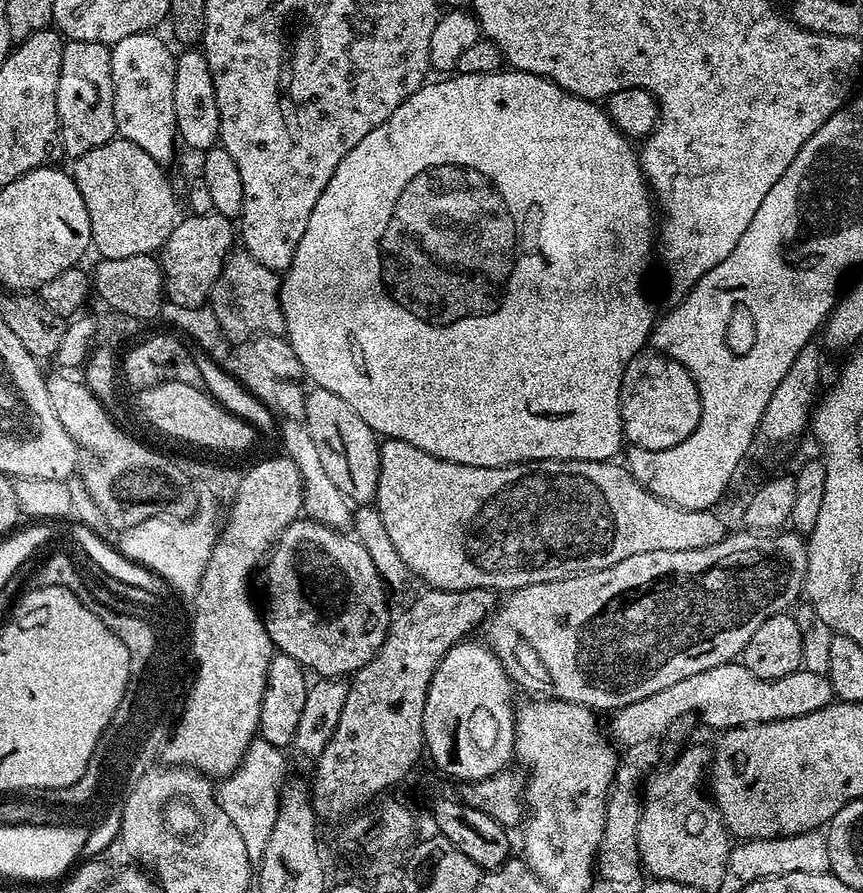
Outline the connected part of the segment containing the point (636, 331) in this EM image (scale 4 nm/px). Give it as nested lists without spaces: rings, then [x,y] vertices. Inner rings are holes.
[[[501,70],[501,71],[498,71],[498,72],[487,72],[487,73],[486,73],[486,74],[474,74],[474,73],[473,73],[473,72],[461,72],[461,73],[459,73],[459,74],[452,74],[452,75],[449,75],[449,76],[448,76],[448,77],[447,77],[447,78],[440,78],[440,81],[438,81],[438,82],[437,82],[437,84],[432,84],[432,83],[433,83],[433,82],[428,82],[428,83],[425,83],[425,85],[424,85],[424,87],[422,87],[422,88],[420,88],[420,89],[418,89],[418,91],[416,91],[416,92],[415,92],[415,94],[414,94],[414,95],[412,95],[412,96],[411,96],[411,97],[410,97],[410,98],[406,98],[406,102],[402,102],[402,106],[398,106],[398,110],[394,110],[394,114],[390,114],[390,118],[389,118],[389,119],[388,119],[388,120],[387,120],[387,121],[386,121],[386,122],[382,122],[382,126],[378,126],[378,127],[377,127],[377,128],[375,128],[375,129],[374,129],[374,130],[370,130],[370,134],[366,134],[366,138],[362,138],[362,142],[358,142],[358,146],[354,146],[354,150],[350,150],[350,154],[346,154],[346,158],[342,158],[342,162],[338,162],[338,170],[334,170],[334,178],[330,178],[330,182],[326,182],[326,190],[322,190],[322,198],[318,198],[318,202],[316,202],[316,203],[315,203],[315,204],[314,204],[314,210],[313,210],[313,211],[312,211],[312,213],[311,213],[311,214],[310,214],[310,222],[306,222],[306,230],[305,230],[305,231],[304,231],[304,233],[303,233],[303,234],[302,234],[302,242],[298,242],[298,250],[297,250],[297,251],[296,251],[296,253],[295,253],[295,254],[294,254],[294,258],[293,258],[293,259],[292,259],[292,265],[290,265],[290,266],[289,266],[289,267],[288,267],[288,271],[287,271],[287,272],[285,272],[285,273],[283,273],[283,276],[282,276],[282,283],[281,283],[281,286],[280,286],[280,305],[281,305],[281,306],[282,306],[282,310],[283,310],[283,311],[284,311],[284,326],[285,326],[285,329],[286,329],[286,338],[287,338],[287,340],[288,340],[288,341],[289,341],[289,342],[291,342],[291,343],[292,343],[292,345],[293,345],[293,346],[294,346],[294,354],[298,354],[298,362],[302,362],[302,366],[303,366],[303,367],[304,367],[304,375],[305,375],[305,377],[307,377],[307,379],[308,379],[308,380],[309,380],[309,381],[310,381],[310,380],[311,380],[311,379],[312,379],[312,380],[313,380],[313,381],[312,381],[312,382],[311,382],[311,383],[312,383],[312,384],[313,384],[313,385],[315,385],[315,387],[317,387],[317,388],[325,388],[325,389],[326,389],[326,390],[330,390],[330,394],[338,394],[338,395],[339,395],[339,396],[340,396],[340,397],[342,397],[342,398],[343,398],[343,399],[344,399],[344,401],[346,401],[346,402],[350,402],[350,406],[354,406],[354,414],[358,414],[358,418],[362,418],[362,422],[366,422],[366,426],[370,426],[370,427],[371,427],[371,428],[373,428],[373,429],[374,429],[374,430],[375,430],[375,432],[376,432],[376,435],[377,435],[377,437],[380,437],[380,438],[387,438],[387,439],[389,439],[389,440],[401,440],[401,441],[402,441],[402,442],[410,442],[410,446],[418,446],[418,450],[426,450],[426,454],[430,454],[430,455],[431,455],[431,456],[433,456],[433,457],[434,457],[434,458],[438,458],[438,459],[439,459],[439,460],[445,460],[445,461],[446,461],[446,462],[454,462],[454,463],[455,463],[455,464],[461,464],[461,465],[462,465],[462,466],[490,466],[490,467],[491,467],[491,468],[497,468],[497,467],[498,467],[498,466],[510,466],[510,465],[511,465],[511,464],[525,464],[525,463],[526,463],[526,462],[530,462],[530,461],[531,461],[531,460],[610,460],[610,461],[615,461],[615,460],[616,460],[616,459],[617,459],[617,457],[619,457],[619,456],[616,456],[616,455],[618,455],[618,454],[619,454],[619,452],[620,452],[620,447],[622,447],[622,448],[621,448],[621,452],[622,452],[622,449],[623,449],[623,448],[624,448],[624,447],[625,447],[625,444],[626,444],[626,437],[625,437],[625,435],[624,435],[624,424],[623,424],[623,419],[622,419],[622,417],[620,417],[620,382],[621,382],[621,380],[622,380],[622,378],[623,378],[623,372],[624,372],[624,371],[625,371],[625,370],[626,370],[626,368],[627,368],[627,364],[628,364],[628,363],[629,363],[629,362],[630,362],[630,360],[631,360],[631,359],[632,359],[632,358],[634,358],[634,357],[635,357],[635,356],[636,356],[636,355],[638,355],[638,354],[639,354],[639,352],[643,352],[643,351],[645,351],[645,348],[646,348],[646,345],[647,345],[647,344],[648,344],[648,343],[649,343],[649,340],[650,340],[650,337],[651,337],[651,334],[652,334],[652,329],[653,329],[653,327],[654,327],[654,315],[653,315],[653,316],[652,316],[652,304],[651,304],[651,302],[650,302],[650,301],[648,301],[648,296],[647,296],[647,294],[646,294],[646,293],[644,293],[644,284],[643,284],[643,282],[642,282],[642,281],[640,281],[640,268],[644,268],[644,267],[646,267],[646,266],[647,266],[647,264],[648,264],[648,255],[650,255],[650,254],[651,254],[651,252],[652,252],[652,255],[653,255],[653,252],[654,252],[654,220],[653,220],[653,224],[652,224],[652,208],[653,208],[653,212],[654,212],[654,200],[653,200],[653,197],[652,197],[652,196],[651,196],[651,195],[650,195],[650,189],[649,189],[649,186],[648,186],[648,181],[647,181],[647,179],[646,179],[646,177],[645,177],[645,175],[644,175],[644,170],[643,170],[643,168],[641,168],[641,167],[640,167],[640,157],[639,157],[639,155],[638,155],[638,152],[637,152],[637,149],[636,149],[636,148],[635,148],[635,147],[634,147],[634,148],[633,148],[633,149],[632,149],[632,144],[633,144],[633,141],[632,141],[632,140],[631,140],[631,139],[629,139],[629,137],[627,137],[627,136],[624,136],[624,135],[623,135],[623,134],[621,134],[621,133],[620,133],[620,132],[619,132],[619,131],[618,131],[618,129],[616,129],[616,123],[615,123],[615,122],[614,122],[614,121],[612,121],[612,120],[611,120],[611,119],[610,119],[610,117],[608,117],[608,113],[607,113],[607,111],[605,111],[605,109],[604,109],[604,108],[603,108],[603,107],[601,107],[601,105],[600,105],[600,108],[599,108],[599,106],[598,106],[598,105],[599,105],[599,103],[596,103],[596,102],[593,102],[593,101],[591,101],[591,100],[584,100],[584,99],[582,99],[582,97],[580,97],[580,96],[575,96],[575,95],[574,95],[574,93],[573,93],[573,92],[567,92],[567,91],[566,91],[566,90],[565,90],[565,89],[564,89],[564,88],[559,88],[559,86],[557,86],[557,85],[556,85],[556,84],[555,84],[555,82],[553,82],[553,81],[552,81],[552,80],[549,80],[549,79],[548,79],[548,77],[547,77],[547,76],[535,76],[535,74],[533,74],[533,73],[532,73],[532,72],[517,72],[517,71],[515,71],[515,70]]]

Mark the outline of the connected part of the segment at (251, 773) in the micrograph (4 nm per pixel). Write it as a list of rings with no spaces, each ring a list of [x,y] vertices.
[[[255,737],[244,751],[239,765],[223,779],[218,788],[218,802],[230,817],[230,822],[238,829],[245,843],[247,856],[253,864],[258,864],[265,853],[271,831],[277,821],[280,808],[280,788],[287,777],[285,753],[264,739]]]

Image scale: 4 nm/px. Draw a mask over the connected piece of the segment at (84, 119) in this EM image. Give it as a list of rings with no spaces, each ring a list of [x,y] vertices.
[[[68,40],[62,54],[62,70],[56,87],[60,146],[63,155],[75,158],[117,139],[114,118],[114,82],[109,45]]]

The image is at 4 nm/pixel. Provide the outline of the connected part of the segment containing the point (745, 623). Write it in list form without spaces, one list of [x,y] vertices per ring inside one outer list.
[[[781,530],[775,534],[743,531],[736,532],[733,536],[732,533],[725,535],[724,539],[714,546],[698,550],[650,550],[646,554],[622,558],[622,562],[597,572],[578,572],[563,576],[554,582],[517,588],[509,595],[512,597],[505,604],[503,601],[496,611],[489,615],[486,621],[486,643],[508,671],[513,685],[520,687],[521,684],[526,691],[532,692],[528,694],[543,694],[553,700],[574,702],[593,710],[625,708],[634,702],[642,702],[642,698],[650,698],[650,694],[658,694],[658,690],[666,690],[666,686],[674,686],[674,682],[682,682],[682,678],[690,678],[690,674],[702,674],[719,664],[733,663],[743,653],[746,642],[750,642],[754,630],[758,630],[758,626],[762,626],[762,622],[766,622],[768,616],[788,612],[801,599],[804,579],[808,573],[808,545],[801,533],[795,530]]]

